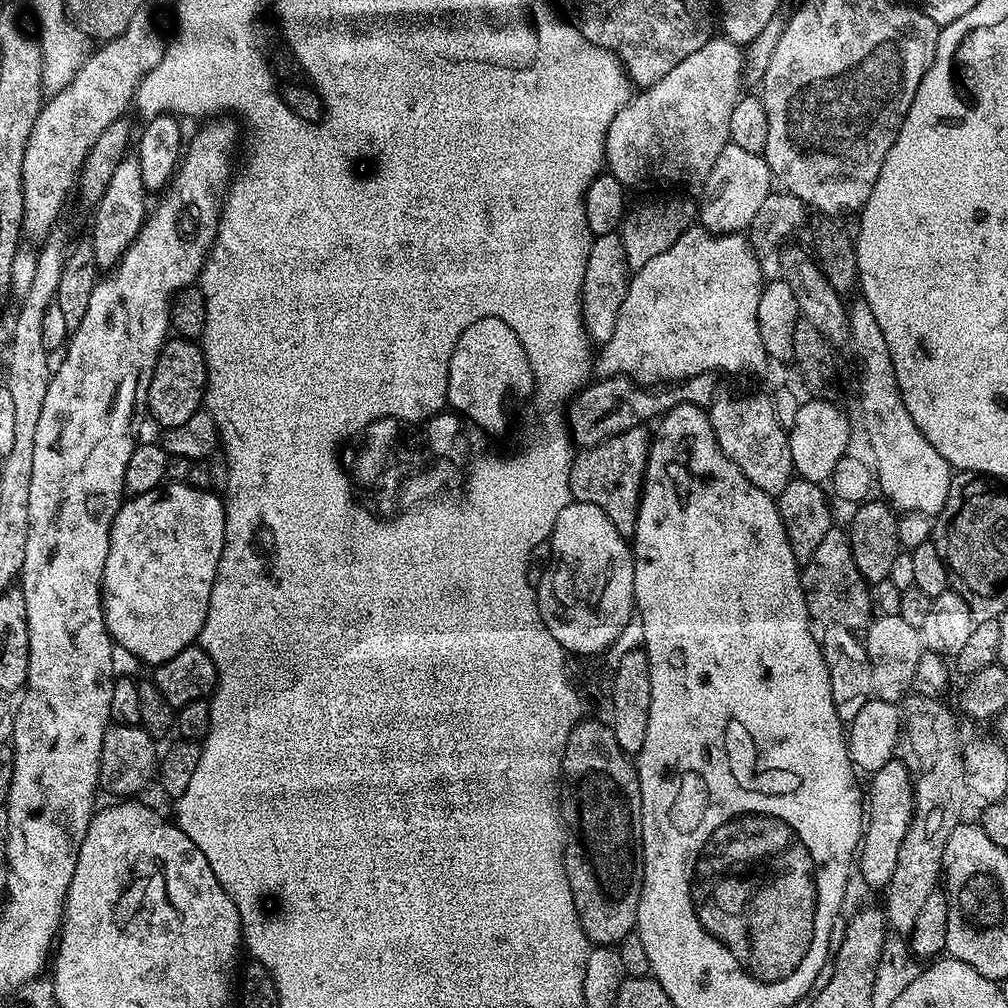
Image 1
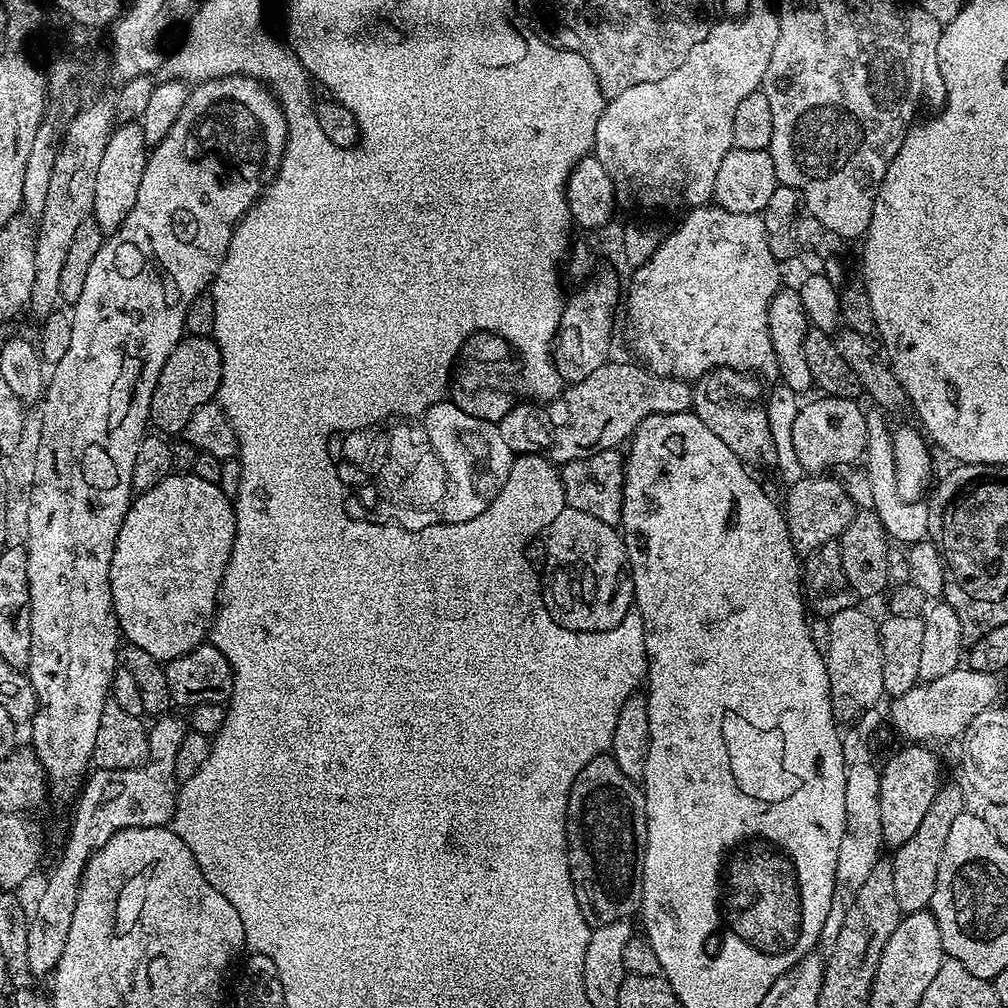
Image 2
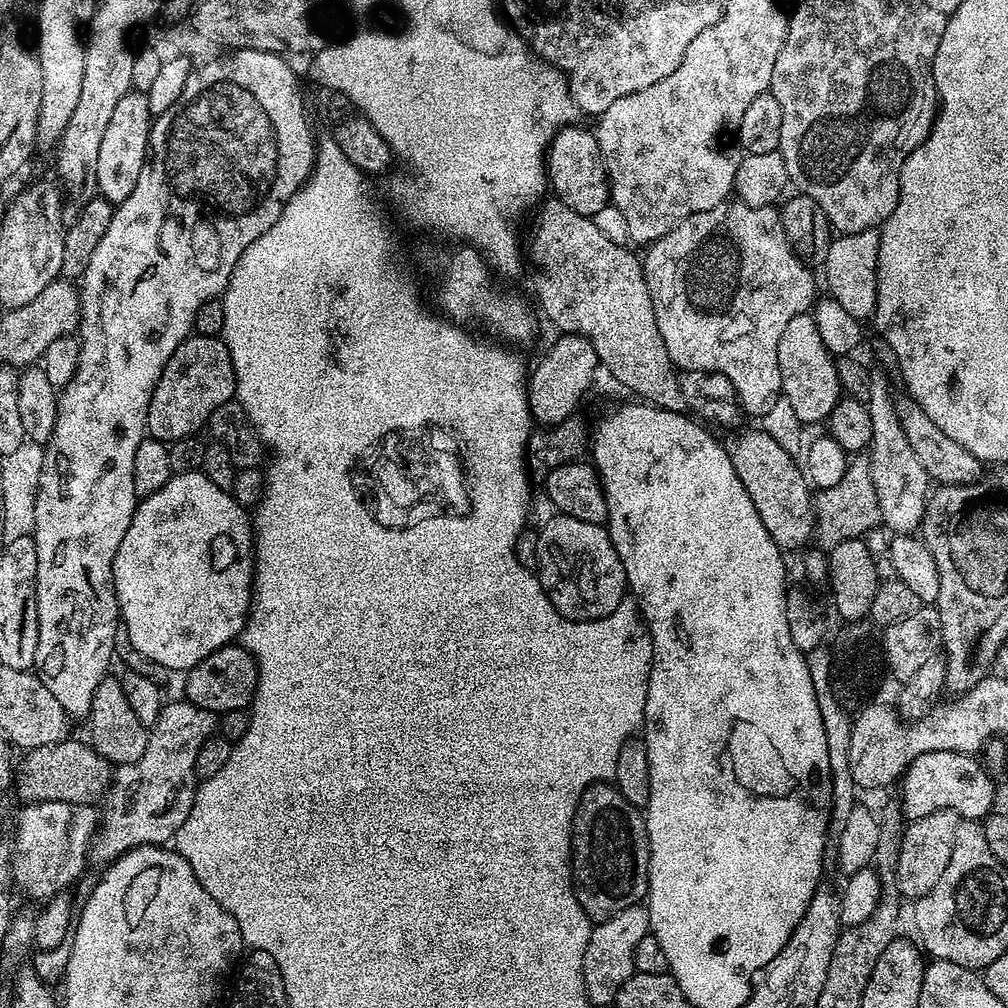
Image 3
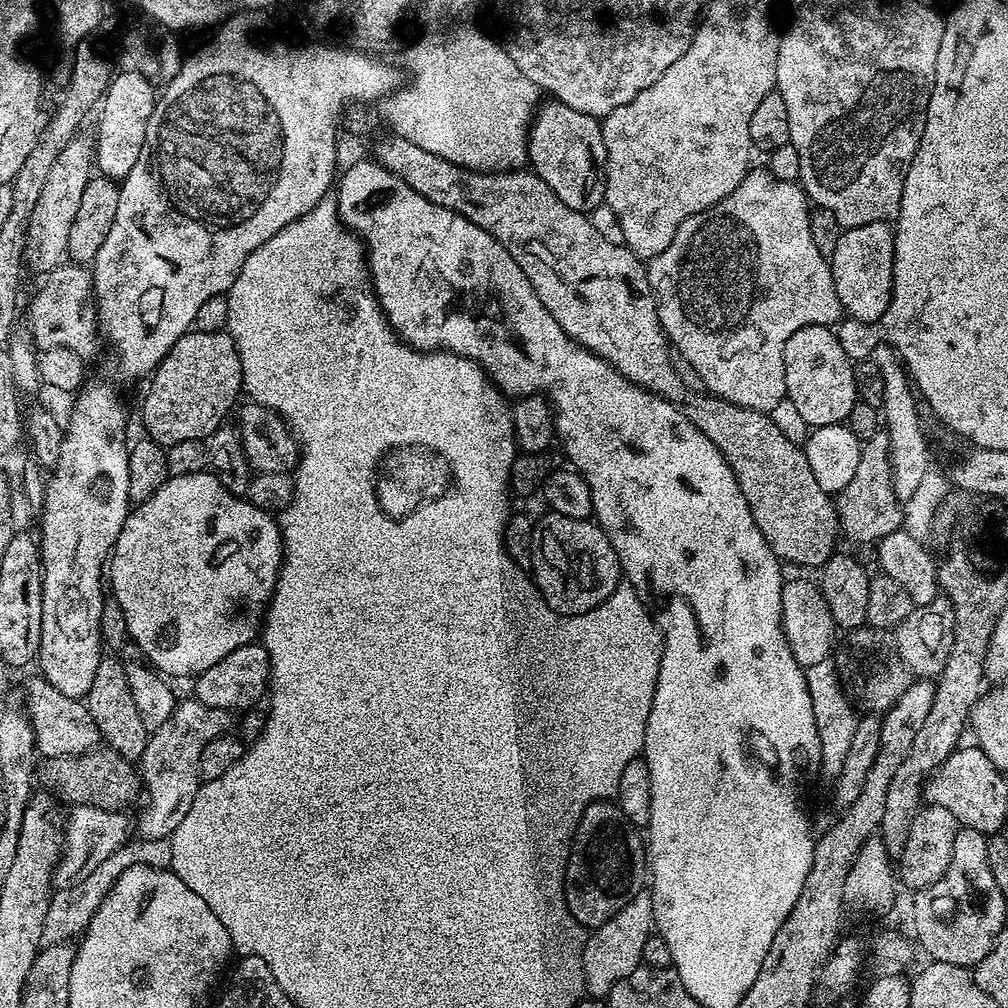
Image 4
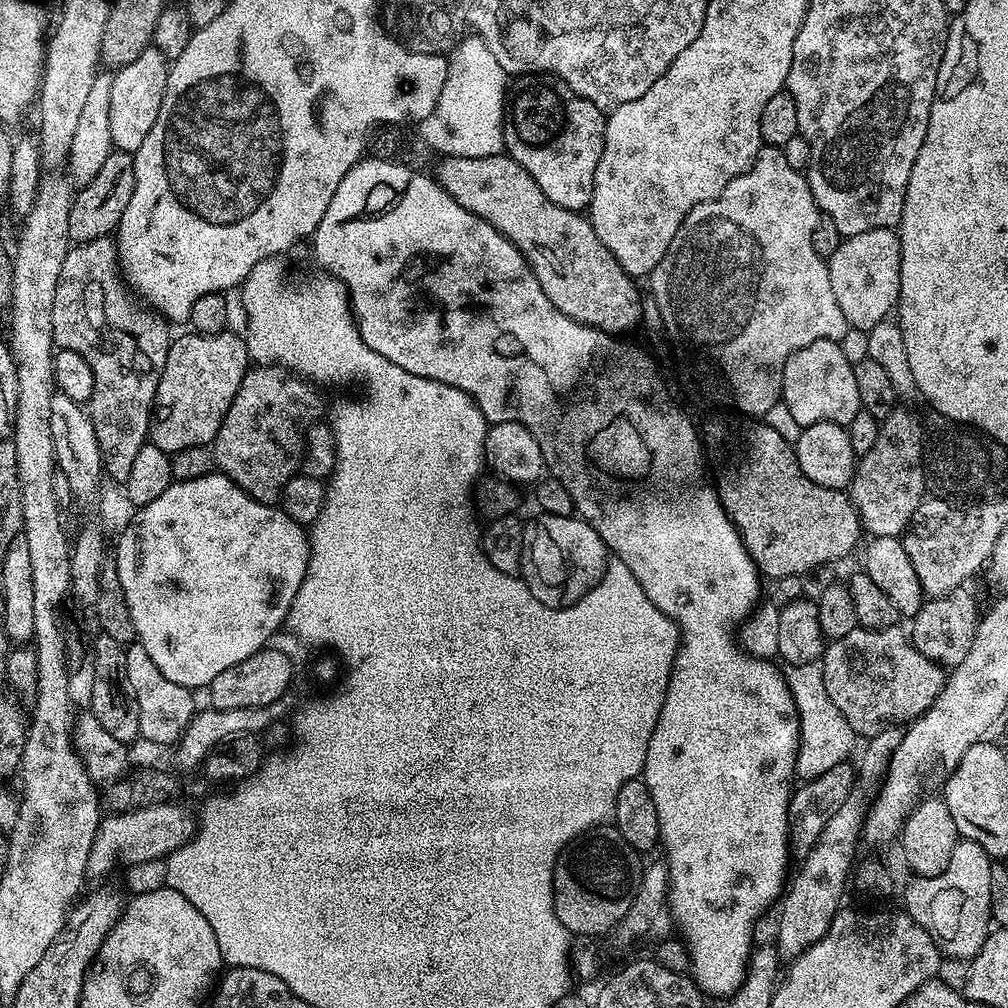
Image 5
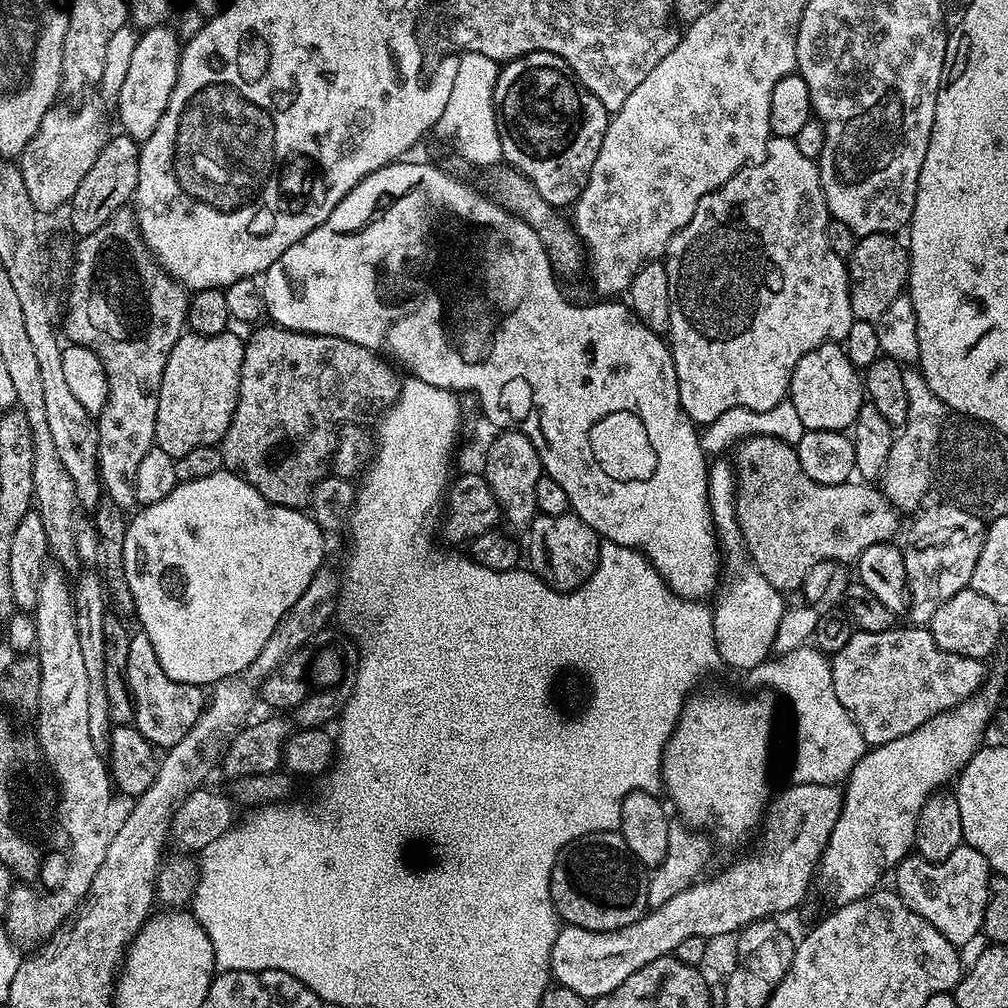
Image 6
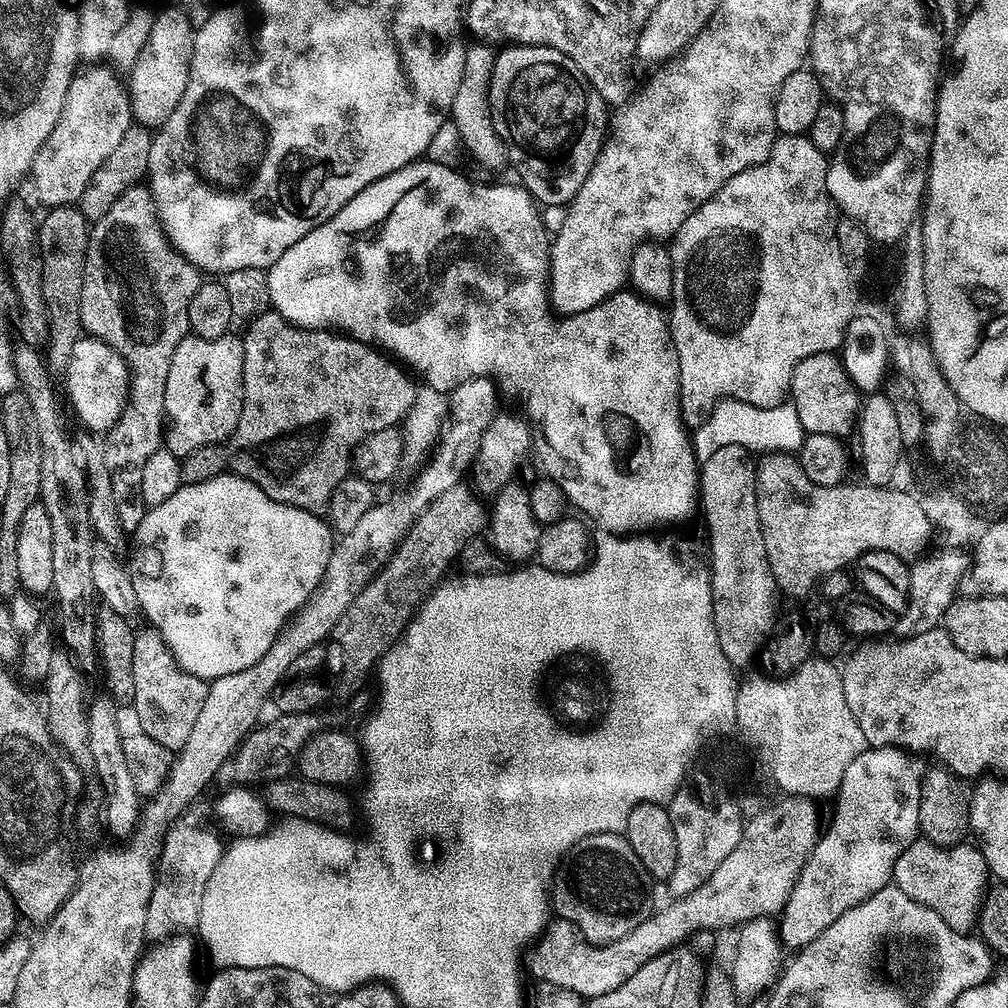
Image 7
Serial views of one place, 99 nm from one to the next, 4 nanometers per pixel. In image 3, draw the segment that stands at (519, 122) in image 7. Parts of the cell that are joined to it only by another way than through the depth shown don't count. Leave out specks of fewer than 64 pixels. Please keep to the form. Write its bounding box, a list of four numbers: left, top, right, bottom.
[546,126,610,217]

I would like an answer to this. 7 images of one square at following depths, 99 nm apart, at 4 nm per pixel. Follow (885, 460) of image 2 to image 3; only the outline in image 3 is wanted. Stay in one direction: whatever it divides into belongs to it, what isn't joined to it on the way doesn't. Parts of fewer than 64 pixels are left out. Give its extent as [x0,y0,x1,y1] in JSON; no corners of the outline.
[866,378,930,535]

